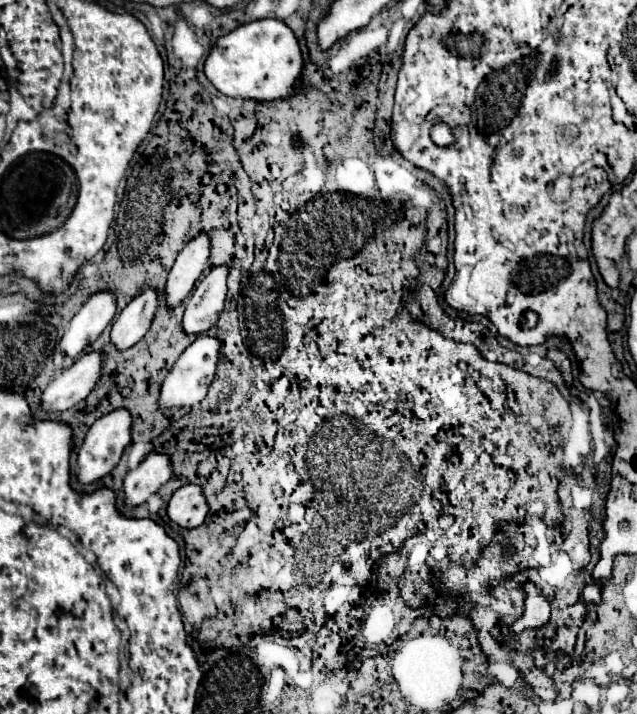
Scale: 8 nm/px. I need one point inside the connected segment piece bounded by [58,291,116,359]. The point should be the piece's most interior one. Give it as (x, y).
(98, 311)

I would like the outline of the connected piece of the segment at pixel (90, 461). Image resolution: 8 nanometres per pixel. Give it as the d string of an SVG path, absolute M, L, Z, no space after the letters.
M116 409L104 417L100 417L86 433L84 443L78 451L78 463L76 463L76 477L78 483L90 485L100 481L104 475L108 475L120 461L124 447L130 443L130 413L126 409Z

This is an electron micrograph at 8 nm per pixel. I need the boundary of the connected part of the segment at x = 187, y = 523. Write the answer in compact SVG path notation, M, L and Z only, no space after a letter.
M184 485L178 491L174 491L166 509L170 521L174 521L184 529L200 527L204 523L206 513L208 513L208 505L198 485Z

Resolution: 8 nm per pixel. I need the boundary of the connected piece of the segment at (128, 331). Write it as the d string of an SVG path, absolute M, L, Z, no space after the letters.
M148 289L134 297L112 323L110 341L116 349L124 351L136 345L148 331L154 313L158 307L158 293L156 289Z

